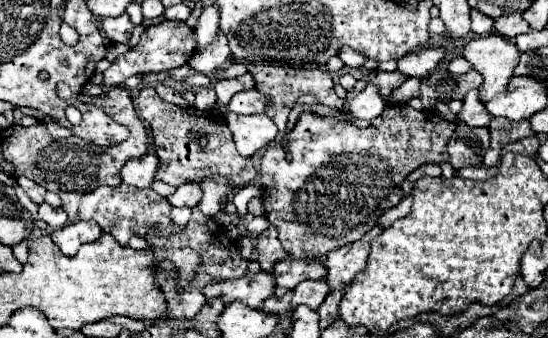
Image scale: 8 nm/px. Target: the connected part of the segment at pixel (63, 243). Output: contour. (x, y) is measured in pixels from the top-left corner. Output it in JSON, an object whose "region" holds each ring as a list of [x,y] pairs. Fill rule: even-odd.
{"region":[[[69,222],[67,226],[55,230],[51,238],[65,256],[75,256],[83,244],[99,240],[101,234],[103,232],[95,226],[95,222]]]}

